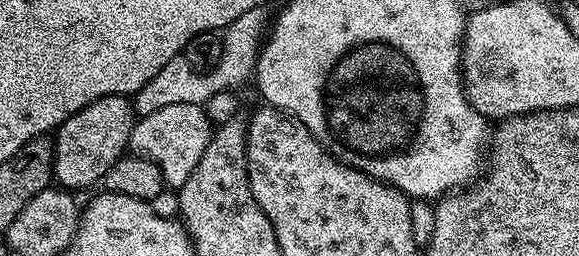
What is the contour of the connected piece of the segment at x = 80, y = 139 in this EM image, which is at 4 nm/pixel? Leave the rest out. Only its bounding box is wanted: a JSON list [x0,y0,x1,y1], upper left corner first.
[53,94,136,189]

